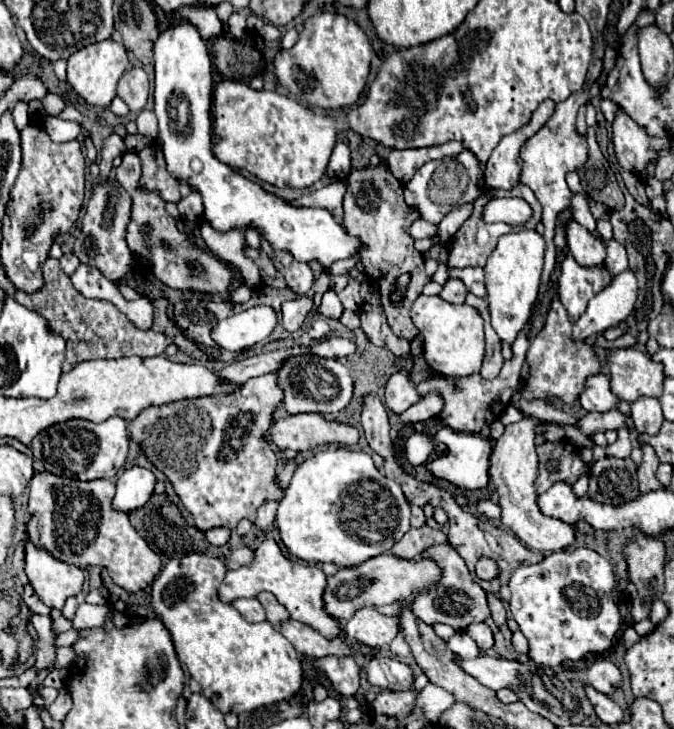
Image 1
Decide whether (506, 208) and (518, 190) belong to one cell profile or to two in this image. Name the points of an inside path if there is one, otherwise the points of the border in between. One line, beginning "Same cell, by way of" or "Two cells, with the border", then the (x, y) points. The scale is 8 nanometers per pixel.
Two cells, with the border (503, 196), (506, 198), (518, 197), (524, 199), (531, 206), (532, 217), (523, 225), (523, 227)

